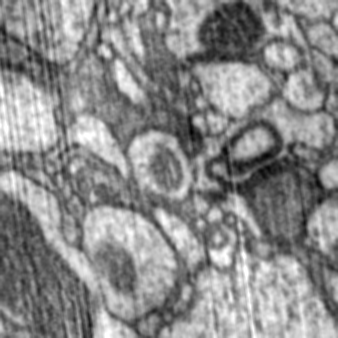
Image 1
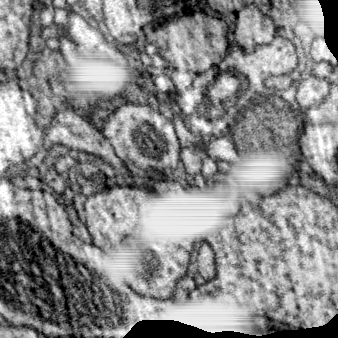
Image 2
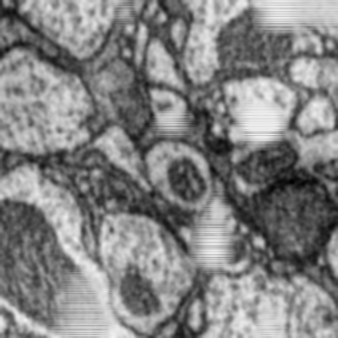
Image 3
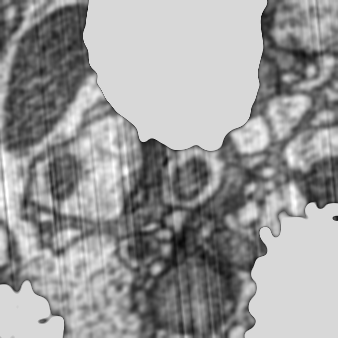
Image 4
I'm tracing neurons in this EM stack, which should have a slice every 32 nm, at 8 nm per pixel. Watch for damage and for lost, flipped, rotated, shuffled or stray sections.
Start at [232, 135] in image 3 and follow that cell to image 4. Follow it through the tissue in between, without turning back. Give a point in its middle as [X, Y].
[247, 211]

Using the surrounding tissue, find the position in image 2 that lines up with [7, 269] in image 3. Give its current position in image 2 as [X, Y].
[15, 288]

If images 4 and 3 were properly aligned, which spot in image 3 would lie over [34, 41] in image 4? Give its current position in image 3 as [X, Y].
[3, 279]

